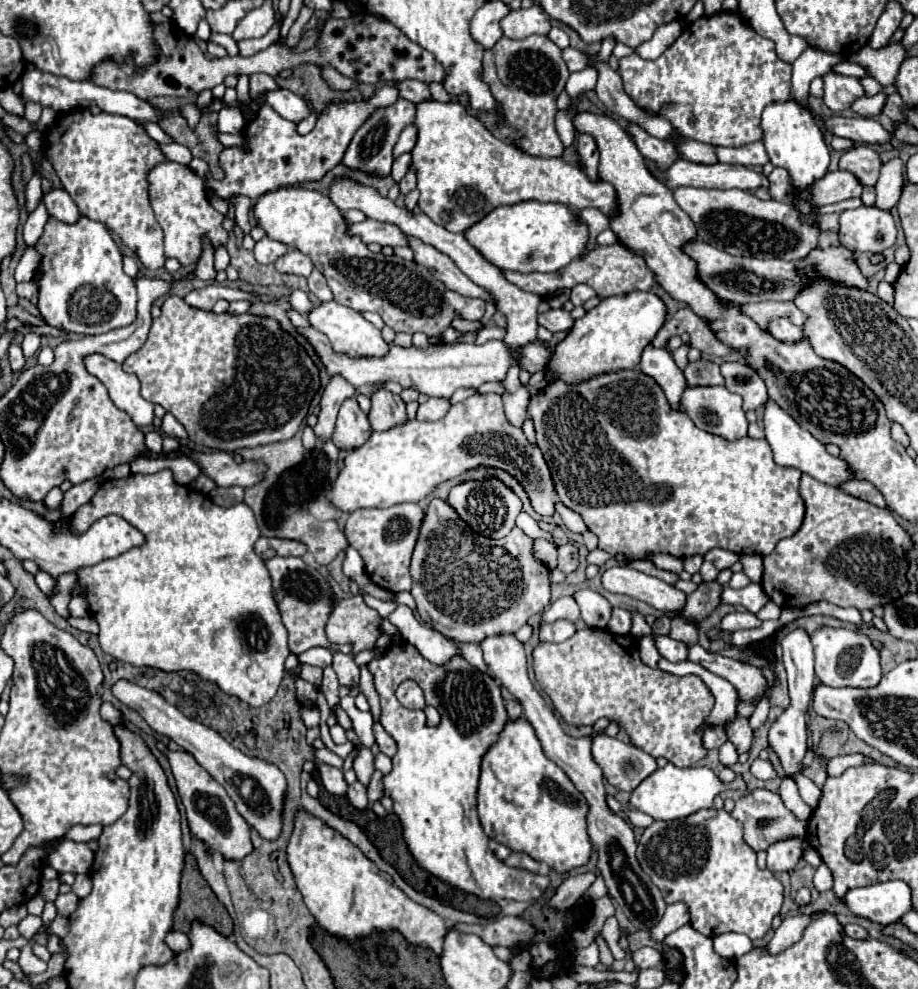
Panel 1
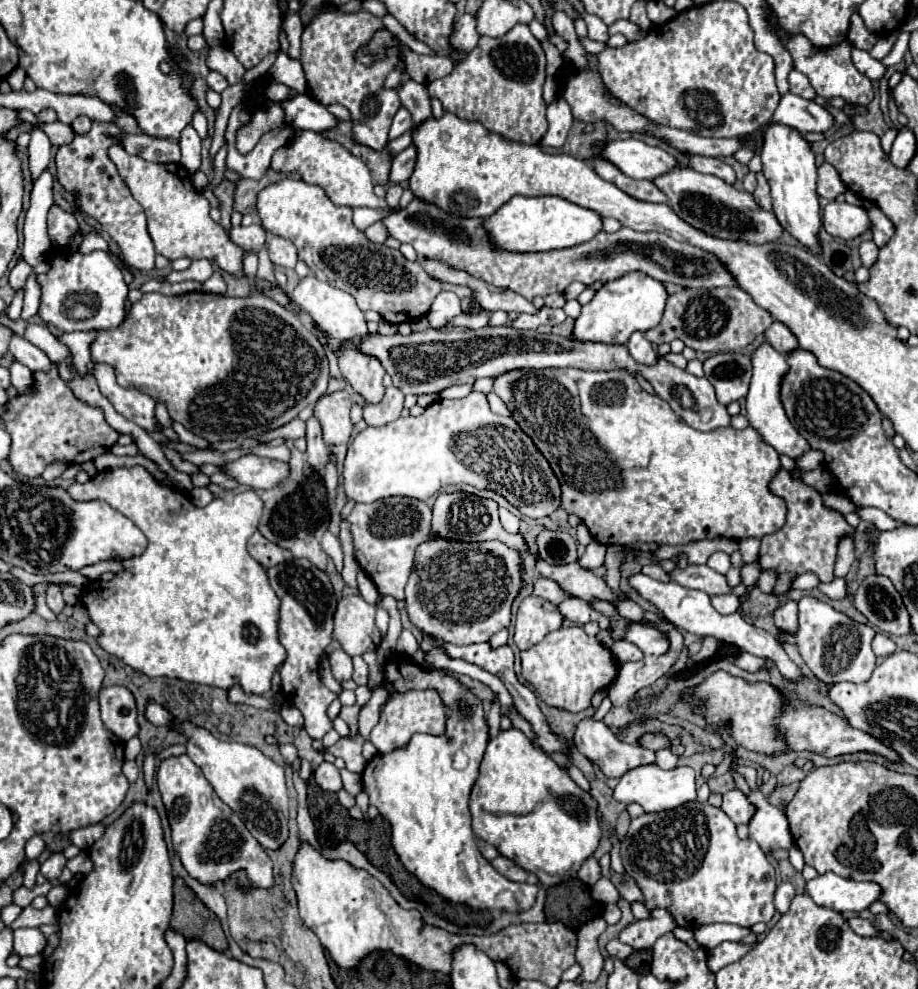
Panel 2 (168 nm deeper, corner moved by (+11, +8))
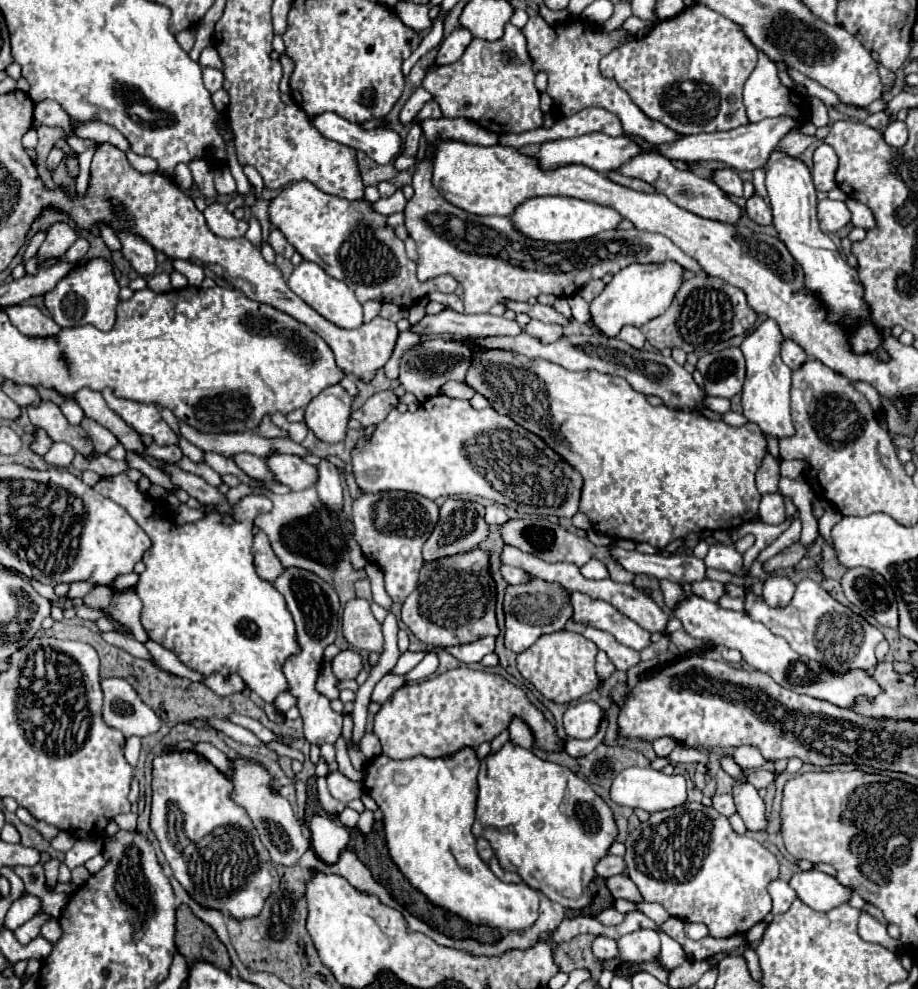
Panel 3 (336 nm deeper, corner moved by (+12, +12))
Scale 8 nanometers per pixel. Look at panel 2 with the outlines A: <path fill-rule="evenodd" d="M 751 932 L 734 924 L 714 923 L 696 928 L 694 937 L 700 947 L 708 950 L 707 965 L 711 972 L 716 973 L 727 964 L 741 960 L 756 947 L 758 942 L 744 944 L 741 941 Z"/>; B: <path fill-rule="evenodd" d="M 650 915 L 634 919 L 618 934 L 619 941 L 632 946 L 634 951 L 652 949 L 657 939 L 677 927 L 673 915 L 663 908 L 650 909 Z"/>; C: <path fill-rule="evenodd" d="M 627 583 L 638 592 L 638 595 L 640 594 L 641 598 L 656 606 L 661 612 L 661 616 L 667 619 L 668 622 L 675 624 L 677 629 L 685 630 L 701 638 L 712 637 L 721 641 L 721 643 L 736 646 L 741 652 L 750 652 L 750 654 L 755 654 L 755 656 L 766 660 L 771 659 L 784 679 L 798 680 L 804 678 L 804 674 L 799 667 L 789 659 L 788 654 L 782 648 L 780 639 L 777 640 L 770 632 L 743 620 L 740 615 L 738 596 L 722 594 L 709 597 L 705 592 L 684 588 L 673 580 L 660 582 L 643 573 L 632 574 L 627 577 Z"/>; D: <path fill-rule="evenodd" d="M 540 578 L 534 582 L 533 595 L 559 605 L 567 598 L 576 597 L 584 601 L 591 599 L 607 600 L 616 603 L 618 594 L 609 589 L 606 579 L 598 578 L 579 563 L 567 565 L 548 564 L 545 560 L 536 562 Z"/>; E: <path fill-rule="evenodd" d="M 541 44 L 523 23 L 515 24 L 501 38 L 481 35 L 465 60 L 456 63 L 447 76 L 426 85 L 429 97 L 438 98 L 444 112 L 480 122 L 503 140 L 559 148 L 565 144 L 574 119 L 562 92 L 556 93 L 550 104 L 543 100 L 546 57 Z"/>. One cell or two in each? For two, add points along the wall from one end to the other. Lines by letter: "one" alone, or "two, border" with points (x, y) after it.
A: two, border (740, 941), (726, 940), (708, 951)
B: one
C: two, border (710, 597), (710, 603), (719, 612), (723, 614), (739, 612)
D: two, border (540, 577), (552, 579), (572, 596)
E: two, border (548, 104), (545, 108), (547, 129), (539, 142), (540, 144)

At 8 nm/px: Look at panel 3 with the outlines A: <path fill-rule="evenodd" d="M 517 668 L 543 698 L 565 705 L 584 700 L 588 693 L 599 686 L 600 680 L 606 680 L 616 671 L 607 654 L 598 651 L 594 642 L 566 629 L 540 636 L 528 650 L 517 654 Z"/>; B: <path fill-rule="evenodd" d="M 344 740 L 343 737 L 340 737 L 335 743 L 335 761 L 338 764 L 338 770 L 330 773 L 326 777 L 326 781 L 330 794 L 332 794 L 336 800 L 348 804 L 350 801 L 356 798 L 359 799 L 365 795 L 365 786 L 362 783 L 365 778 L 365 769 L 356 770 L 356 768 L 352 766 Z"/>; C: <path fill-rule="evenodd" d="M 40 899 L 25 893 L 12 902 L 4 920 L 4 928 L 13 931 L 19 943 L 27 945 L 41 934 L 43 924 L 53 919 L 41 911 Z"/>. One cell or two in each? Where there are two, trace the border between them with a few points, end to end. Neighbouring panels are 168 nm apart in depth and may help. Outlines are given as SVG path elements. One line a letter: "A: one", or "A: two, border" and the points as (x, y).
A: two, border (599, 651), (594, 660), (594, 669), (600, 679)
B: two, border (336, 771), (352, 780), (361, 782)
C: two, border (40, 911), (26, 920), (12, 930)

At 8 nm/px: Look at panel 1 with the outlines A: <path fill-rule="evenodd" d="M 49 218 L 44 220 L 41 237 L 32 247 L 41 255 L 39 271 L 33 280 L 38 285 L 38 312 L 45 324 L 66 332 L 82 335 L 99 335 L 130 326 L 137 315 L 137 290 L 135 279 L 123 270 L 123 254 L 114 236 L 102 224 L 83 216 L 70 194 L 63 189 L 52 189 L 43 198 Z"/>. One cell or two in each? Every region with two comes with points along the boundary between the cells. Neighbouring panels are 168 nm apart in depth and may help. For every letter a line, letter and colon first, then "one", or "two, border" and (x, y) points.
A: two, border (82, 215), (75, 223), (70, 224), (49, 218)

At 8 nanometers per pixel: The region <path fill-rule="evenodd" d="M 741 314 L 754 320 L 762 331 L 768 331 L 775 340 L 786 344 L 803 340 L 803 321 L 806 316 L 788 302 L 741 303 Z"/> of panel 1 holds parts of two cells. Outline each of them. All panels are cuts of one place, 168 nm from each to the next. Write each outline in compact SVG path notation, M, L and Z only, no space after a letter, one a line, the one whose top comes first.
M790 301L741 303L739 306L741 314L754 320L762 331L767 331L775 319L787 318L792 325L799 327L803 327L803 321L806 320L806 316Z
M787 318L775 319L767 331L771 336L774 336L775 340L786 344L798 343L799 340L803 340L803 327L792 325Z

